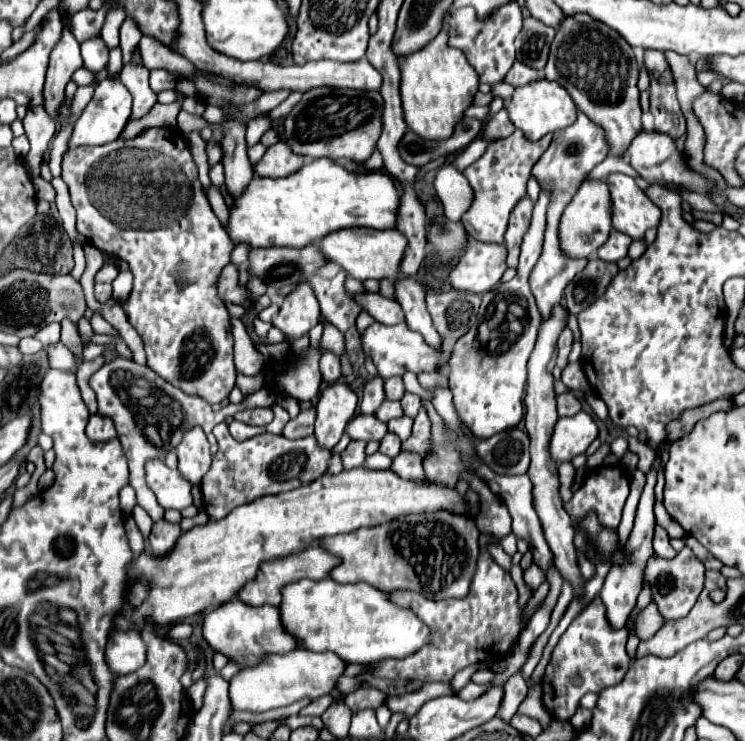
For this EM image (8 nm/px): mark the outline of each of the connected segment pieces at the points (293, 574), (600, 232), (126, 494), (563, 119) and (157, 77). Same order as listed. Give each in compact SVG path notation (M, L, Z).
M313 545L313 549L303 549L303 553L293 553L293 557L279 557L277 561L265 561L261 565L257 577L253 581L247 581L247 585L237 593L237 599L245 601L247 605L279 605L281 603L281 587L287 583L295 583L299 579L327 579L329 571L339 565L339 559L321 547Z
M587 179L573 201L565 207L561 225L559 225L559 239L561 239L561 249L567 257L579 257L579 259L593 259L597 257L597 249L607 241L609 231L613 229L611 225L611 195L609 195L609 185L605 179Z
M127 485L127 487L121 491L121 509L123 509L123 513L125 513L125 515L131 515L135 503L137 503L137 501L135 501L135 493L133 493L133 489Z
M547 79L529 83L525 87L517 87L513 93L513 99L507 105L507 111L513 125L521 129L525 137L531 141L537 141L547 133L555 133L557 129L565 129L573 125L573 121L577 119L577 107L569 97L569 93L565 93L565 89L557 85L557 81L547 81Z
M155 69L150 71L149 84L154 93L158 94L163 90L174 89L176 80L164 69Z

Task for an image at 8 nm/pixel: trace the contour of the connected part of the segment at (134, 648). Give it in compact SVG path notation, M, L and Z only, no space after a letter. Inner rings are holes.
M115 631L105 647L105 663L113 675L133 673L145 663L145 643L137 631Z

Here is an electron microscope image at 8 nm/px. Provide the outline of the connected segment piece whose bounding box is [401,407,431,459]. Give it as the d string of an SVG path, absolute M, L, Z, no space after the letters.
M425 407L419 409L413 423L413 433L401 443L401 451L417 453L421 455L421 459L427 459L431 455L431 421L427 417Z

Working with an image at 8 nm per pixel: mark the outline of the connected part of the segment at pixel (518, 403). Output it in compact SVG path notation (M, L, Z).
M541 191L533 209L531 227L521 245L517 275L509 283L499 283L495 289L485 293L477 329L469 329L469 333L455 343L449 361L449 389L453 393L459 419L465 421L473 435L481 439L515 427L523 417L527 359L535 347L537 331L543 321L529 289L529 273L541 255L547 205L549 197Z

